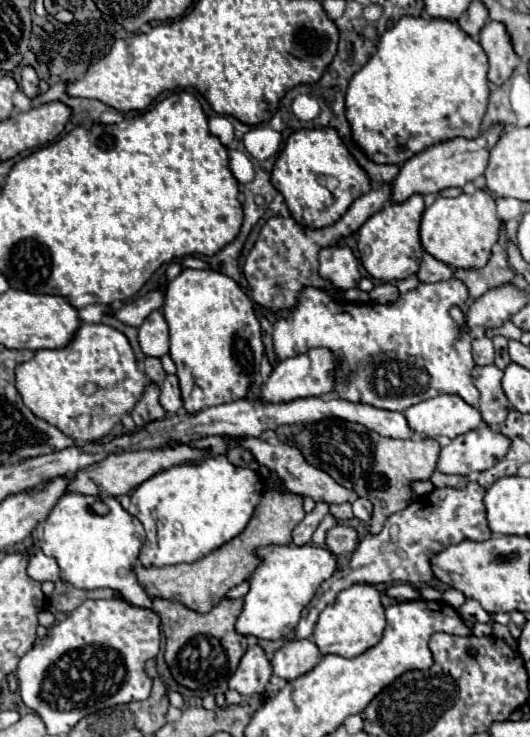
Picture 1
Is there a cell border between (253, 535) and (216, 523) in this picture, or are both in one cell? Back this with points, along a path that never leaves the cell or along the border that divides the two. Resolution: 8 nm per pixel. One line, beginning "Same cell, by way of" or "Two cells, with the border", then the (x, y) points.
Two cells, with the border (199, 559), (206, 557), (209, 553), (213, 553), (213, 551), (222, 547), (225, 543), (240, 535), (249, 524), (255, 507), (259, 504), (262, 497)

